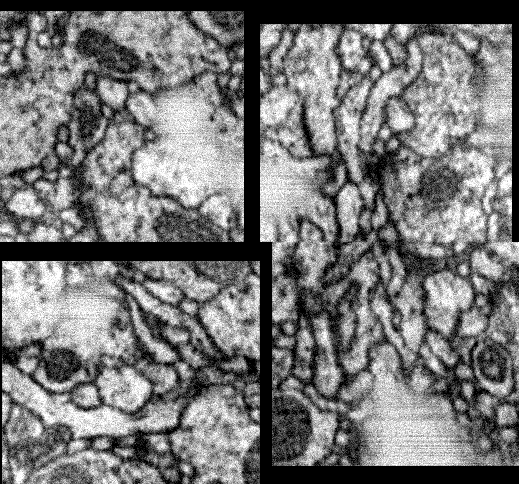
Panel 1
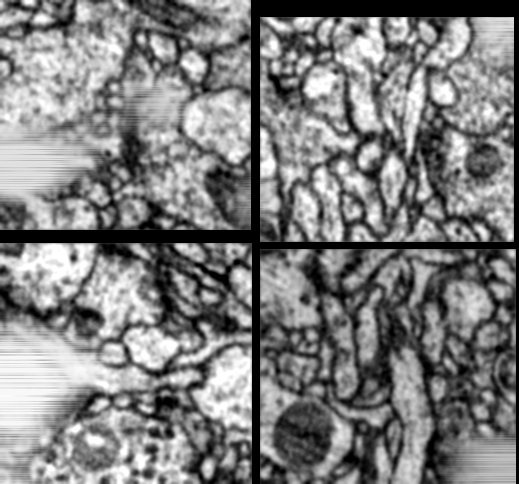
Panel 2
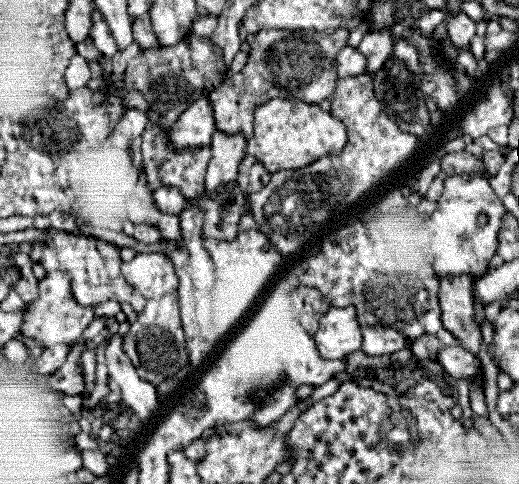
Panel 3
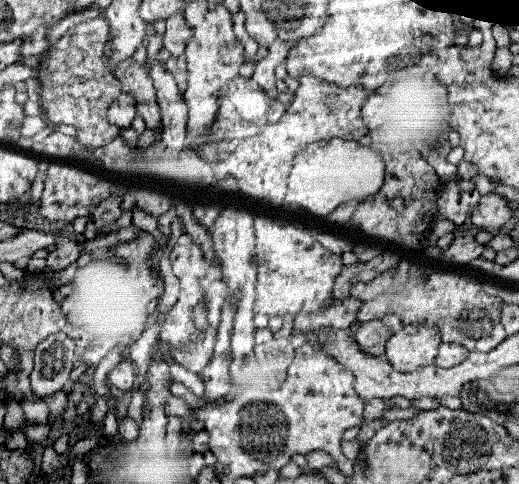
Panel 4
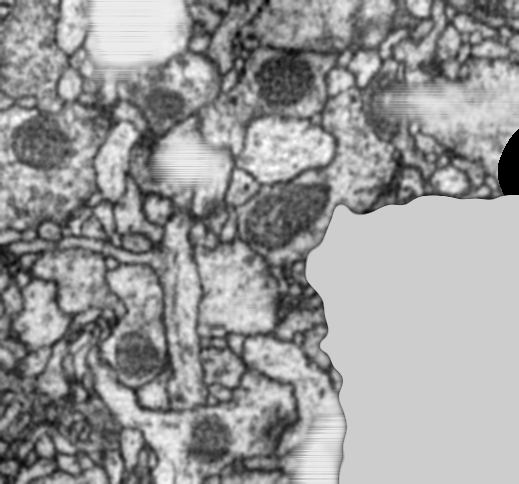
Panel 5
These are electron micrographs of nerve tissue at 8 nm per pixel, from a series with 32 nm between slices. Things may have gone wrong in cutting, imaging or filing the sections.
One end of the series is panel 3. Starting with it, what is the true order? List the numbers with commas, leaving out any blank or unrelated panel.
3, 5, 4, 1, 2

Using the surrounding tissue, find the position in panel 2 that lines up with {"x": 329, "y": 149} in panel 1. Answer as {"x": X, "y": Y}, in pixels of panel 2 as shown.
{"x": 375, "y": 125}

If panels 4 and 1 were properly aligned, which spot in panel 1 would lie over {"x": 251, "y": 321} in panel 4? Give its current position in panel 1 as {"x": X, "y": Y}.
{"x": 297, "y": 327}

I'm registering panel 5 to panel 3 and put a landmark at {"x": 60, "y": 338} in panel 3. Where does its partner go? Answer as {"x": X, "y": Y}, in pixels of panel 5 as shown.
{"x": 40, "y": 344}

